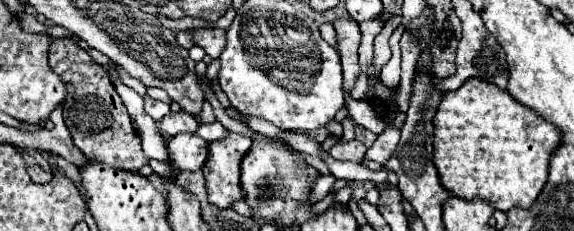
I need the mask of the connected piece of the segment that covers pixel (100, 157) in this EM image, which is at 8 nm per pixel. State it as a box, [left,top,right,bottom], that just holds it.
[48,39,148,171]

